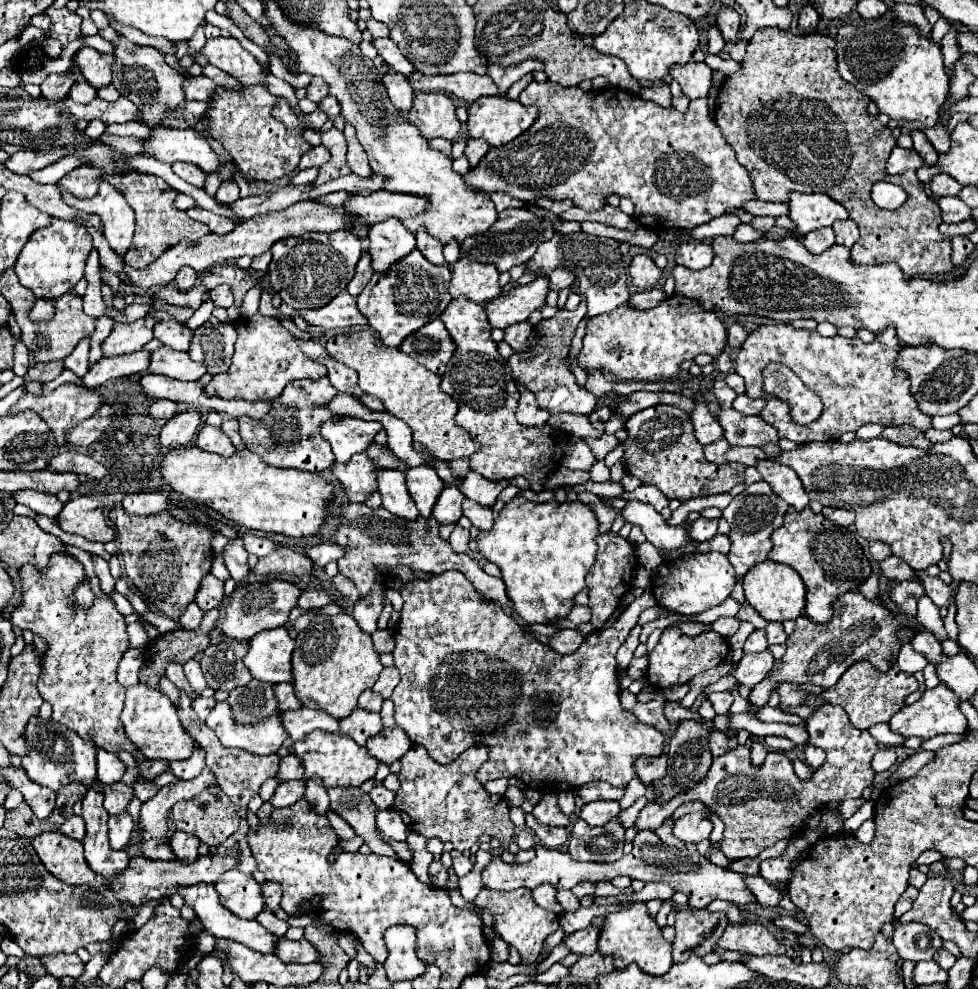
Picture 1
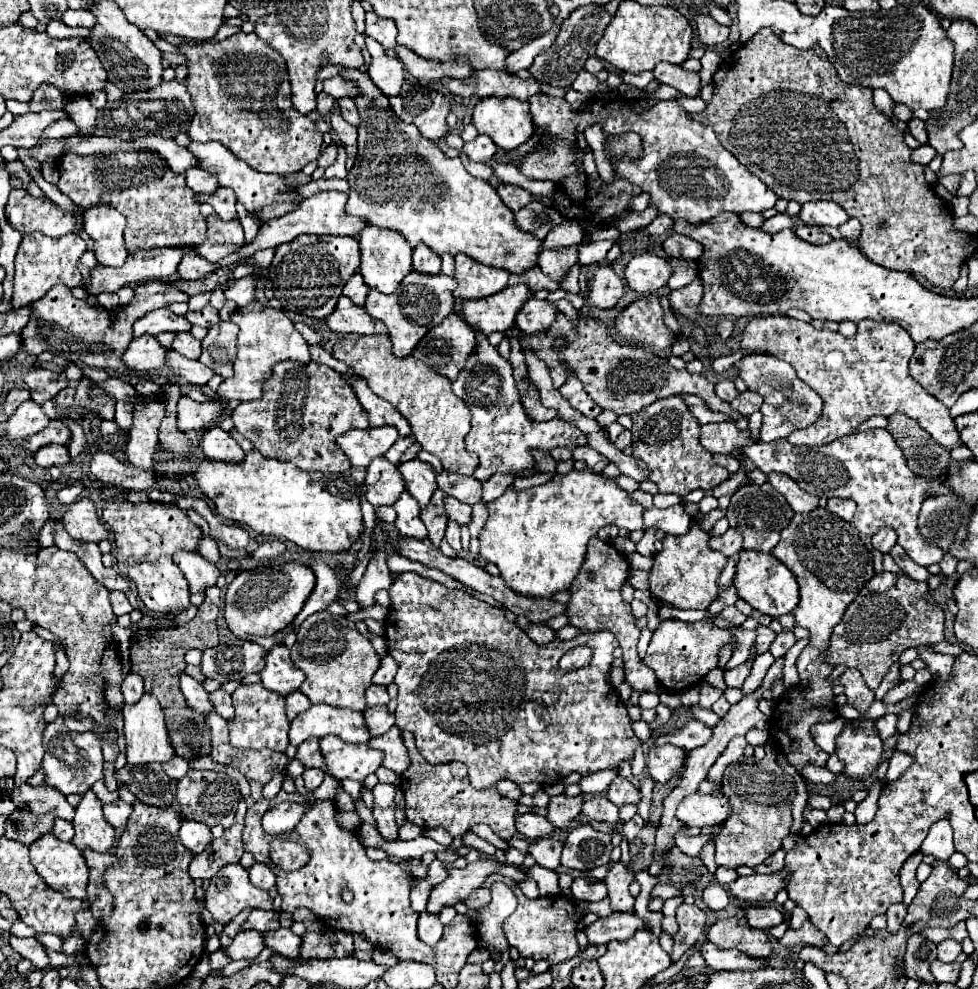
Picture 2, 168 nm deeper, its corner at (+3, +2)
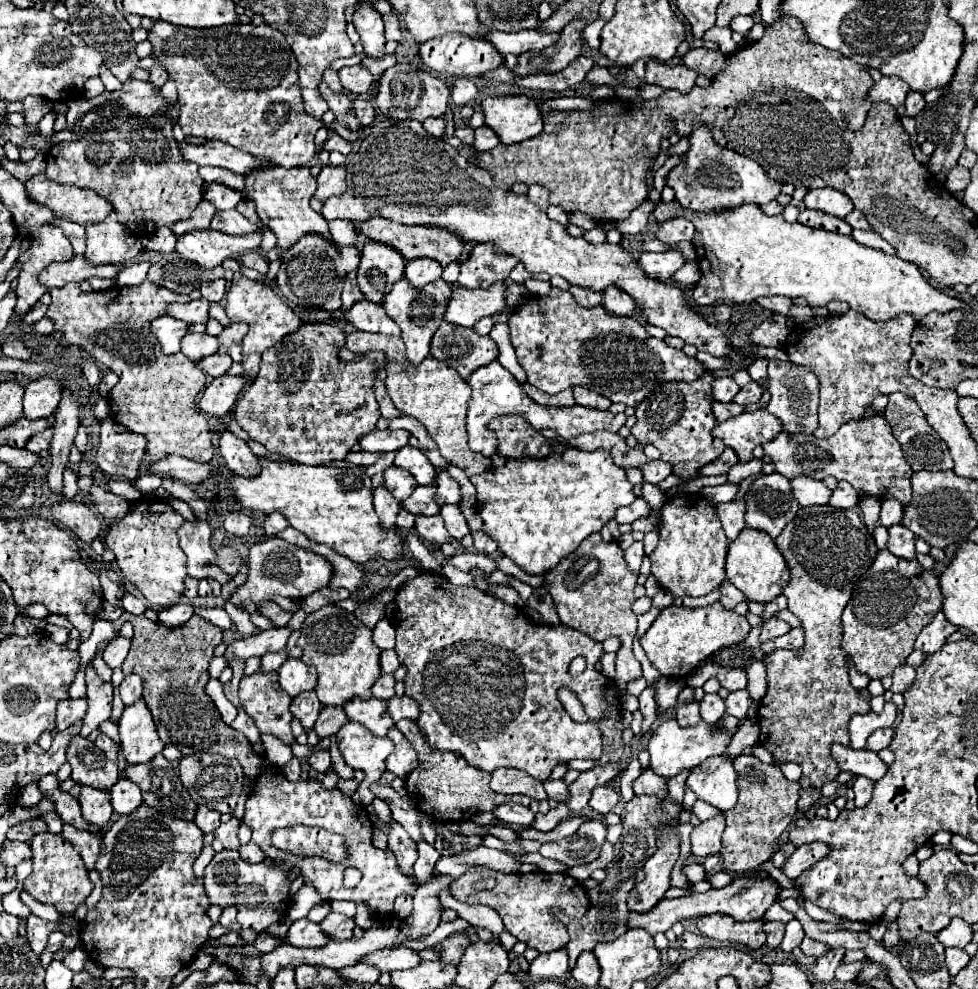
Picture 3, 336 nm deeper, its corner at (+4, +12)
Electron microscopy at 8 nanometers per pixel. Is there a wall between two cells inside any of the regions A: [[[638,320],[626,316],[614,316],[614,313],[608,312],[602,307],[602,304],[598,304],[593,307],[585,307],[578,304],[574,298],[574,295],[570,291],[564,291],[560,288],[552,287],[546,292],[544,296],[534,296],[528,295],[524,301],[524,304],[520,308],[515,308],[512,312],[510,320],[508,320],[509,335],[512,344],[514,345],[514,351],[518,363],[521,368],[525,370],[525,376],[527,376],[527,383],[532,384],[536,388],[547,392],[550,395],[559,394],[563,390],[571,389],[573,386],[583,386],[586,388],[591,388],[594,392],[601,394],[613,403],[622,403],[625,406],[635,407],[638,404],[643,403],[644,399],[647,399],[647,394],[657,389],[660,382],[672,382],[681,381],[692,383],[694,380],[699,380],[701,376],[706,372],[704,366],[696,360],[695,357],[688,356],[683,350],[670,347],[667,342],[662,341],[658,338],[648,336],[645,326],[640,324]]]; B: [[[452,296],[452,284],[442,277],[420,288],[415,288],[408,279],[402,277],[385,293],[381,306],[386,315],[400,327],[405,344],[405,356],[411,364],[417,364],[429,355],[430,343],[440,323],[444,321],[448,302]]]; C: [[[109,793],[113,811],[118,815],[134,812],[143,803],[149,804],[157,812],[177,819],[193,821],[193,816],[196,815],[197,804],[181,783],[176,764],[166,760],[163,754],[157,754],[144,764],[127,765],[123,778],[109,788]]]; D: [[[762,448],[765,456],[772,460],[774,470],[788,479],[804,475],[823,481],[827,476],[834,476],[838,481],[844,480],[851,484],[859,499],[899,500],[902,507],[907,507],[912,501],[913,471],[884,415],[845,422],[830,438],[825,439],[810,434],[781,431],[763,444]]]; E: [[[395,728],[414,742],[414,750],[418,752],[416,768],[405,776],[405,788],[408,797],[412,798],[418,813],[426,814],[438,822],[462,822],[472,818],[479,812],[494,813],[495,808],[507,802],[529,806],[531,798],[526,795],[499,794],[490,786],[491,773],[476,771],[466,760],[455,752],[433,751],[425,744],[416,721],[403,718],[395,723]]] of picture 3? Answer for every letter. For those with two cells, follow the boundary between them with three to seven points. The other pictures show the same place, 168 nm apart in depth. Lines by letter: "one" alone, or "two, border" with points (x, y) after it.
A: one
B: one
C: two, border (123, 777), (126, 777), (138, 786), (143, 802)
D: one
E: one

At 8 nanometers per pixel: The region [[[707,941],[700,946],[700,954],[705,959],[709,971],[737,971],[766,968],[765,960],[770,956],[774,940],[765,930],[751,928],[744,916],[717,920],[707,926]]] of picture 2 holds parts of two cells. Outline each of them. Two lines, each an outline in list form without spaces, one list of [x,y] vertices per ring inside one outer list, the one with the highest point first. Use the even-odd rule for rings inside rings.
[[[744,916],[715,921],[707,926],[706,937],[719,948],[737,949],[749,958],[764,960],[770,956],[774,944],[767,931],[751,928]]]
[[[704,942],[700,954],[709,971],[737,971],[766,968],[764,959],[749,958],[737,949],[719,948],[712,942]]]

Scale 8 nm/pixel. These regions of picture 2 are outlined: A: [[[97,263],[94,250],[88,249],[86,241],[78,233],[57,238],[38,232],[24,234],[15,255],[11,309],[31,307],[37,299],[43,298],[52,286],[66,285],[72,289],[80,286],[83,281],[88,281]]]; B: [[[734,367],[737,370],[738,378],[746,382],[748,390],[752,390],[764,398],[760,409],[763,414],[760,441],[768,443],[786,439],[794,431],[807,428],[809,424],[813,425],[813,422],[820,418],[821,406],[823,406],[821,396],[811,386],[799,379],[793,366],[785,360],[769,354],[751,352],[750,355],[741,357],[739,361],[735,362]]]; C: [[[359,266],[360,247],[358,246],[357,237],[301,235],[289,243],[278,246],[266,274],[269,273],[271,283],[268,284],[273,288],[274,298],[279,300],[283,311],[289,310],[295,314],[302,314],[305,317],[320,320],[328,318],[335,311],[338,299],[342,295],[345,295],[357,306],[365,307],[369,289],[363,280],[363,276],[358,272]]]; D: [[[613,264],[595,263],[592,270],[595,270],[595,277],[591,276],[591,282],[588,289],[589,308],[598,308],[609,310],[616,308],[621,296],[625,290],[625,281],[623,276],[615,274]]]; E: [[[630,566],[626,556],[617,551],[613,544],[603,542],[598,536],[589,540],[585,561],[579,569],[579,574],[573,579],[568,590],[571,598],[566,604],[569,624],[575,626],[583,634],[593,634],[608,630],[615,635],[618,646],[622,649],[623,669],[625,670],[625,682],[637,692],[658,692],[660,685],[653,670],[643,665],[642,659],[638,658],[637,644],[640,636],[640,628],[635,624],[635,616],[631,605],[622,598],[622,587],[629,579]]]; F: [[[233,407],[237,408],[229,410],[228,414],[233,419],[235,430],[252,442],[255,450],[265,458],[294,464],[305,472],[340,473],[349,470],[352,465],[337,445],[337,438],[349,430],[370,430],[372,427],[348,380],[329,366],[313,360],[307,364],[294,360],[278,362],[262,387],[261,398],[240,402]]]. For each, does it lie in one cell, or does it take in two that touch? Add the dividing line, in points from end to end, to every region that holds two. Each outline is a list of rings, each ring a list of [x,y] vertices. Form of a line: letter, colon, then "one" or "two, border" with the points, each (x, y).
A: two, border (87, 249), (76, 262), (76, 267), (84, 280)
B: one
C: two, border (357, 272), (344, 284), (341, 291), (342, 294)
D: one
E: one
F: one

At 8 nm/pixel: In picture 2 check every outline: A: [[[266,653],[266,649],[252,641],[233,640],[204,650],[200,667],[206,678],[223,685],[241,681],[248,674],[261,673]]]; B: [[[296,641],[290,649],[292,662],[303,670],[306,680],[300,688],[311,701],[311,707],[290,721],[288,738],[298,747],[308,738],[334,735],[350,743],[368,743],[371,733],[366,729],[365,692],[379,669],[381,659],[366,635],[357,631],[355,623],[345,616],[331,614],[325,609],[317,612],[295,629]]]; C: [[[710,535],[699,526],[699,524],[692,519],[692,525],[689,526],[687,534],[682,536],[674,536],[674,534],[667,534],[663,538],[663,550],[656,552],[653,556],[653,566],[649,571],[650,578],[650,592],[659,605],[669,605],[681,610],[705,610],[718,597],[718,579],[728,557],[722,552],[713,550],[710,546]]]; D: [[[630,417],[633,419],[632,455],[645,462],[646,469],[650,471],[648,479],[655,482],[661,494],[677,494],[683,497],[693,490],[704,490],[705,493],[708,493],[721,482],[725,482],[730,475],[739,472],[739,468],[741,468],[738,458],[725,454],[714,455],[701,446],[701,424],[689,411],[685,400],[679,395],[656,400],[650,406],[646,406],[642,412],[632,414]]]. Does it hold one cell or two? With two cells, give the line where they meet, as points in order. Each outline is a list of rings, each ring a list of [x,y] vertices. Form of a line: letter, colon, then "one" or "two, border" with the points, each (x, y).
A: one
B: two, border (311, 705), (326, 703), (363, 711)
C: one
D: two, border (714, 455), (713, 458), (730, 474)

